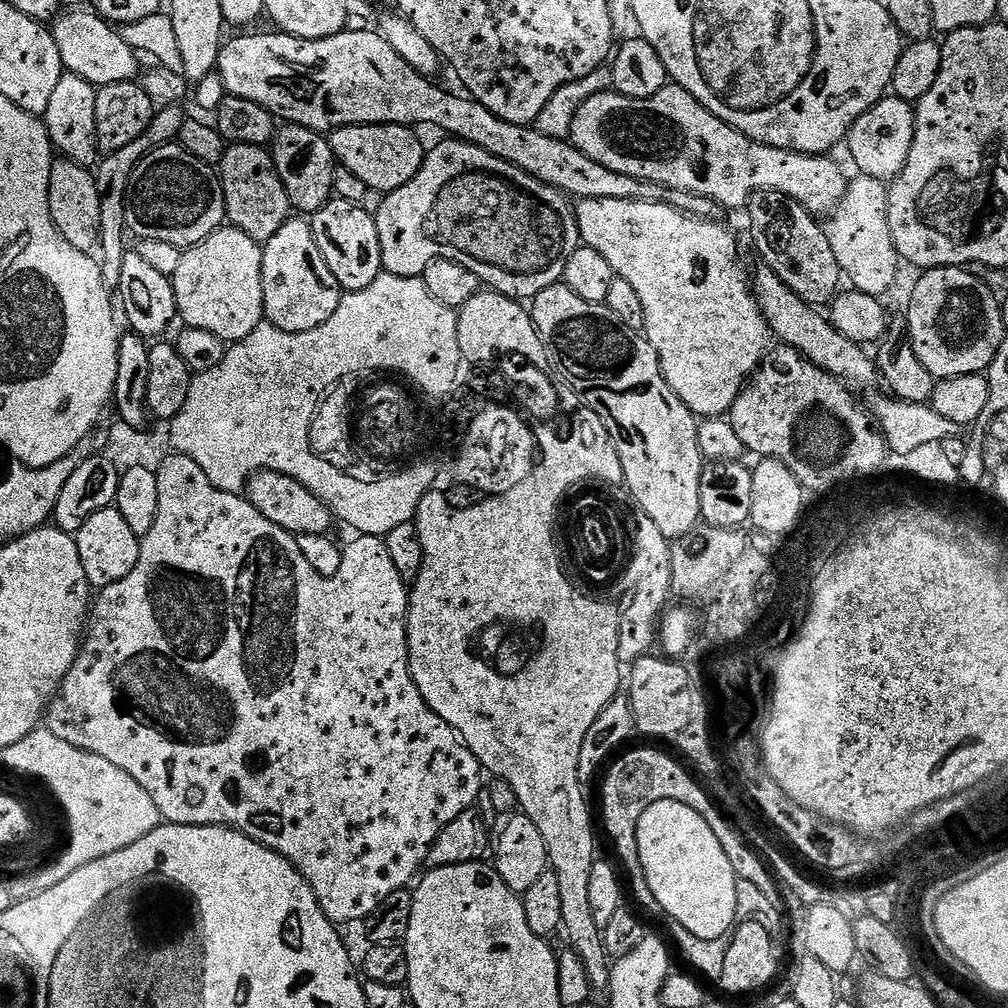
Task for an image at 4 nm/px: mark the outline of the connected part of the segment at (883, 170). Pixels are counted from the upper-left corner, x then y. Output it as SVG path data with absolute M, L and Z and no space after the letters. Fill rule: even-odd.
M895 94L885 95L866 114L862 114L852 124L846 141L854 152L861 173L870 178L878 178L885 182L895 180L896 175L906 166L910 146L914 142L914 126L916 113L913 105L906 100L899 100Z

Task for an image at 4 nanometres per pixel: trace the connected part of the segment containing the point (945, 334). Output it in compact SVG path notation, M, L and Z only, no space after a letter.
M964 266L929 268L921 276L924 277L912 288L912 301L908 304L908 320L906 319L908 336L912 340L914 354L918 354L918 362L922 362L922 366L926 366L932 376L942 380L975 372L987 373L1006 339L1004 316L1000 313L1001 302L996 300L995 294L982 280L970 274Z

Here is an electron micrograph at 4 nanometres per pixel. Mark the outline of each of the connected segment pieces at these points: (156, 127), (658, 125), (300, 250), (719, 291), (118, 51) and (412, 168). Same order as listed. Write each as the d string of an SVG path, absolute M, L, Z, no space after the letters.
M180 106L159 109L156 115L152 117L150 126L142 135L134 138L134 142L130 142L130 146L122 146L122 150L104 156L95 169L94 175L98 186L98 198L100 199L98 259L102 282L110 290L119 289L120 279L122 278L122 262L126 251L124 236L129 235L128 223L126 222L126 194L128 193L128 183L132 177L132 172L138 166L138 162L142 162L142 158L149 156L155 148L165 148L179 137L186 119L186 113L182 109L183 107Z
M679 86L658 90L658 94L645 100L632 100L615 90L594 94L594 98L584 102L582 110L578 110L574 116L570 140L578 150L582 150L582 154L594 158L594 162L602 162L606 170L614 170L618 174L651 184L661 184L664 188L677 188L705 196L724 210L743 209L758 192L781 192L794 198L813 216L824 218L836 211L848 193L850 183L842 176L838 164L827 155L807 156L751 140L737 128L722 122L722 118L710 114L710 110L706 110L686 89Z
M290 218L263 245L262 286L264 287L264 315L267 323L278 330L305 332L322 326L338 310L342 289L330 274L318 242L314 242L311 223L304 218Z
M590 198L589 200L579 201L575 205L575 209L583 247L598 250L598 254L602 254L602 258L606 258L606 262L610 262L613 273L619 279L630 282L630 286L634 286L638 299L642 301L642 310L644 311L643 335L648 337L658 354L660 369L670 386L670 390L674 390L674 394L678 394L678 398L682 398L684 405L697 418L723 417L725 414L731 413L738 394L744 389L744 385L748 383L756 369L760 367L770 348L770 343L768 344L768 340L770 341L768 322L762 314L760 305L756 302L750 283L750 272L744 269L744 264L740 261L740 248L736 245L735 238L716 220L698 220L695 216L686 216L678 209L659 202L619 200L618 198L602 198L601 200Z
M95 11L88 12L68 12L56 17L50 25L50 31L54 42L58 46L58 54L62 58L65 69L73 76L80 76L86 82L94 86L113 84L114 82L135 81L138 76L136 72L137 53L132 51L132 47L120 37L119 31L109 24L103 16L97 16Z
M349 124L347 128L335 129L331 133L330 143L339 167L360 178L373 193L387 194L406 186L406 182L410 182L410 178L414 178L414 174L418 174L424 165L426 148L420 145L419 138L412 132L415 131L411 127L402 124Z

